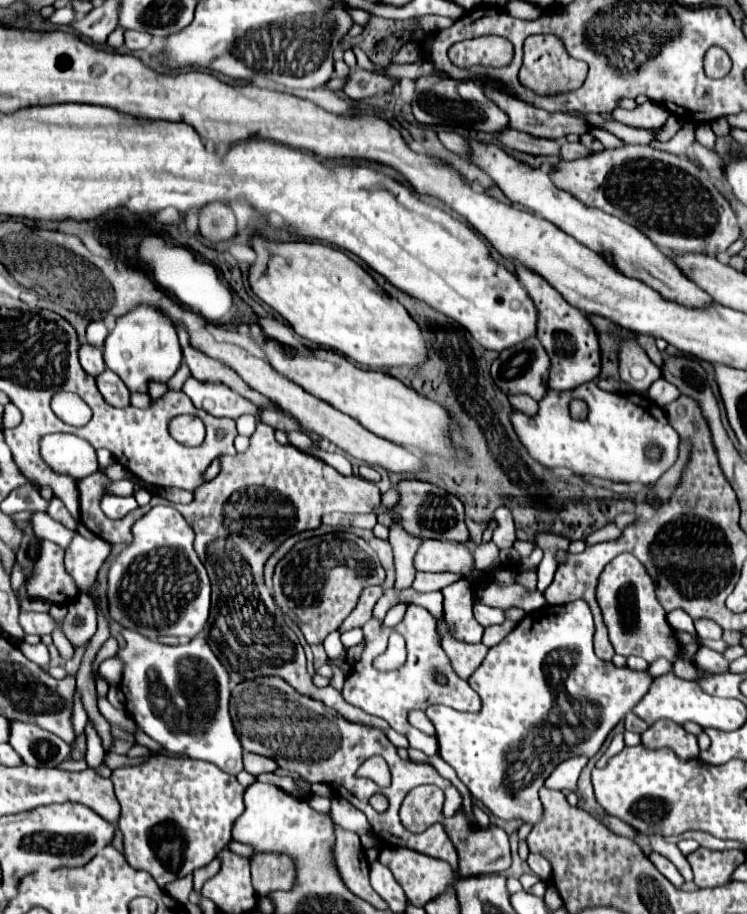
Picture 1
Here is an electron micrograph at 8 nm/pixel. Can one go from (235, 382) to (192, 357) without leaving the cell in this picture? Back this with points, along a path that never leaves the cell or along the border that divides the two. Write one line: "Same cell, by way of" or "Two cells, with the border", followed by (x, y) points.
Same cell, by way of (212, 372)

